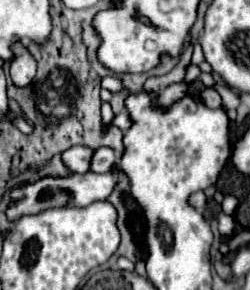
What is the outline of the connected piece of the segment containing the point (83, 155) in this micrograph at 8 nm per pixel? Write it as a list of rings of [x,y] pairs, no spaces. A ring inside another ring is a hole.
[[[72,146],[68,150],[62,152],[62,162],[70,172],[78,172],[84,174],[88,172],[88,162],[92,156],[92,148],[86,146]]]

